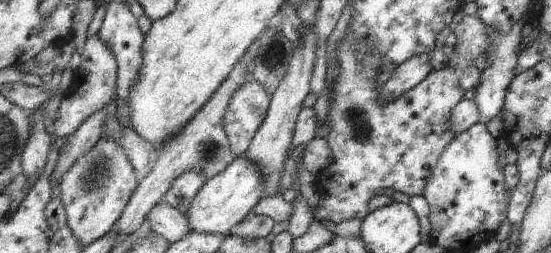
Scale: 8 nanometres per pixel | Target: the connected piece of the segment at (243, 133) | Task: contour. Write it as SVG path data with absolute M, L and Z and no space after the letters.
M249 79L232 97L224 125L234 153L240 157L251 146L266 119L272 96L255 79Z

